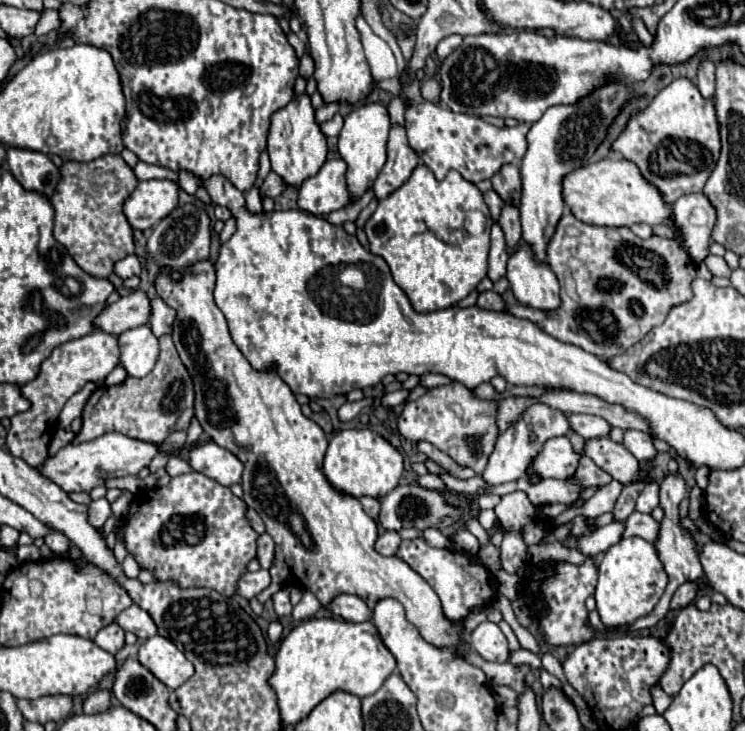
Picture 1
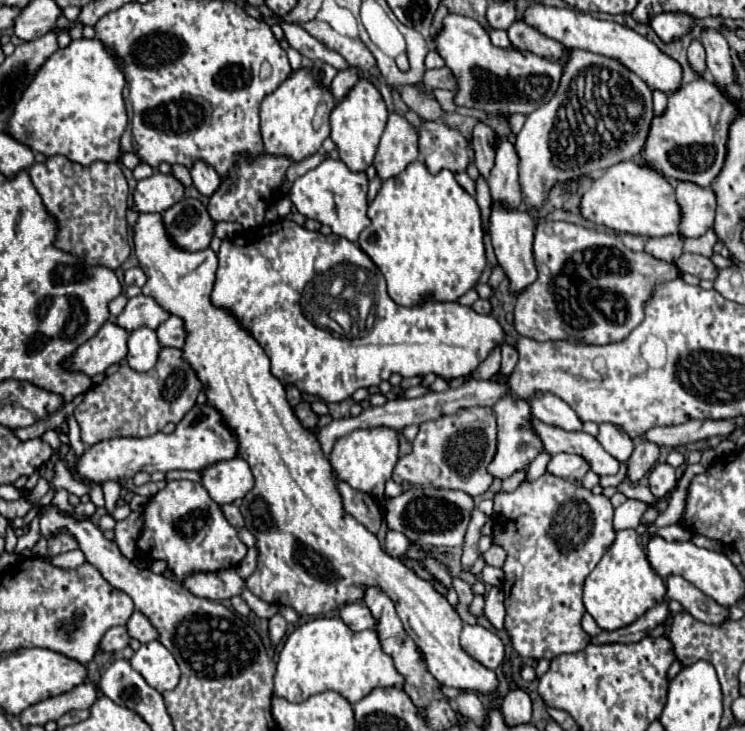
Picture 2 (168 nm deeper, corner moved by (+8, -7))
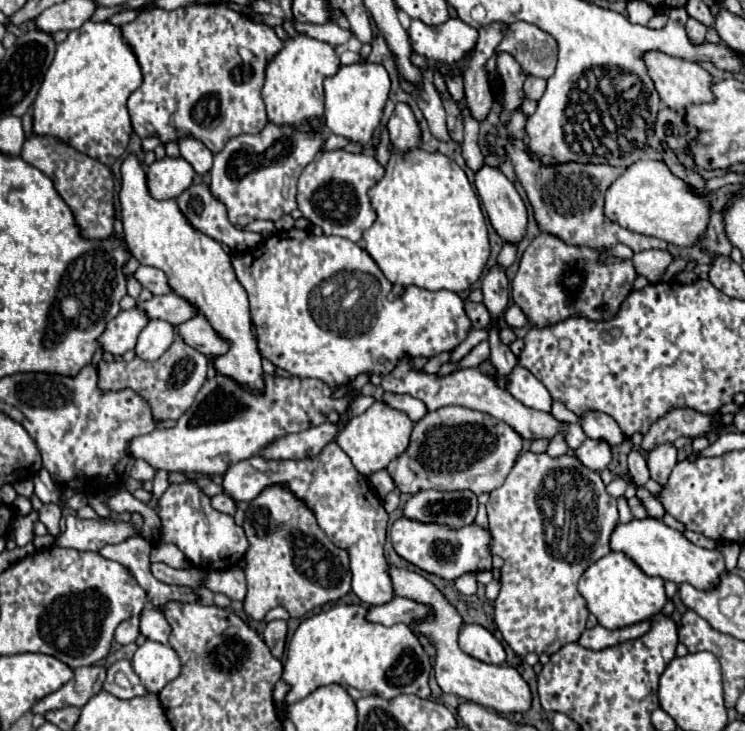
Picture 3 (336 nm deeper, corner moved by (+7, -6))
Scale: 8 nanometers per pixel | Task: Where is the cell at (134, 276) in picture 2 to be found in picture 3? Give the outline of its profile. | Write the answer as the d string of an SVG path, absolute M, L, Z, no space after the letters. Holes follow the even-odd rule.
M138 267L136 279L138 279L146 289L150 289L154 295L172 293L172 287L168 285L166 273L160 271L160 269L156 269L156 267Z

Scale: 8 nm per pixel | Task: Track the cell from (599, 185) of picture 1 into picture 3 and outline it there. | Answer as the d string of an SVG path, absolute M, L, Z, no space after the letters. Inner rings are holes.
M642 159L630 165L606 193L606 217L624 229L658 237L676 247L700 245L710 221L710 195L696 193L666 163Z

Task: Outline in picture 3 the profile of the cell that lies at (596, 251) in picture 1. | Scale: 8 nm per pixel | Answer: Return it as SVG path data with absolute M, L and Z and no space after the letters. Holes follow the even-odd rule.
M540 233L522 255L520 269L512 281L512 299L528 315L530 323L540 329L550 327L558 323L560 319L566 319L572 315L584 315L588 319L600 321L600 319L612 319L612 315L616 315L616 311L620 309L620 303L632 291L634 279L636 279L636 271L632 267L632 261L622 261L612 257L602 263L598 259L598 251L594 249L572 247L548 233Z

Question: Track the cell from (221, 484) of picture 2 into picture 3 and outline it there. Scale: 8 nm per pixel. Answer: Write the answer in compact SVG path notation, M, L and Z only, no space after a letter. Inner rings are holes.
M334 441L310 459L244 459L224 473L222 483L222 487L234 501L252 501L266 487L272 485L280 485L290 491L296 499L300 499L314 513L320 529L328 535L328 539L348 553L352 571L352 591L360 597L362 603L384 605L392 601L394 591L388 573L388 561L384 557L388 513L382 507L382 501L372 493L368 479L354 469L348 455Z

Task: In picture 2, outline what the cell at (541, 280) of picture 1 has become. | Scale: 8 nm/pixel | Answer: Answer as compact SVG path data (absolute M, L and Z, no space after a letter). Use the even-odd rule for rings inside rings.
M493 204L491 212L491 242L495 248L495 256L499 266L503 268L507 280L509 280L509 292L513 296L519 296L537 280L537 266L533 258L533 230L535 222L533 218L523 210L507 210L503 206Z

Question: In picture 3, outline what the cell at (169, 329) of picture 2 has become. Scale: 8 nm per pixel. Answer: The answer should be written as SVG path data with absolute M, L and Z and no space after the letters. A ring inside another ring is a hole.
M198 315L196 319L190 319L188 323L182 323L176 327L178 335L192 347L196 347L200 353L204 353L208 357L209 368L207 378L212 379L212 375L216 375L214 369L214 357L224 355L230 349L230 343L226 339L222 339L212 325L208 323L208 319L204 315Z

